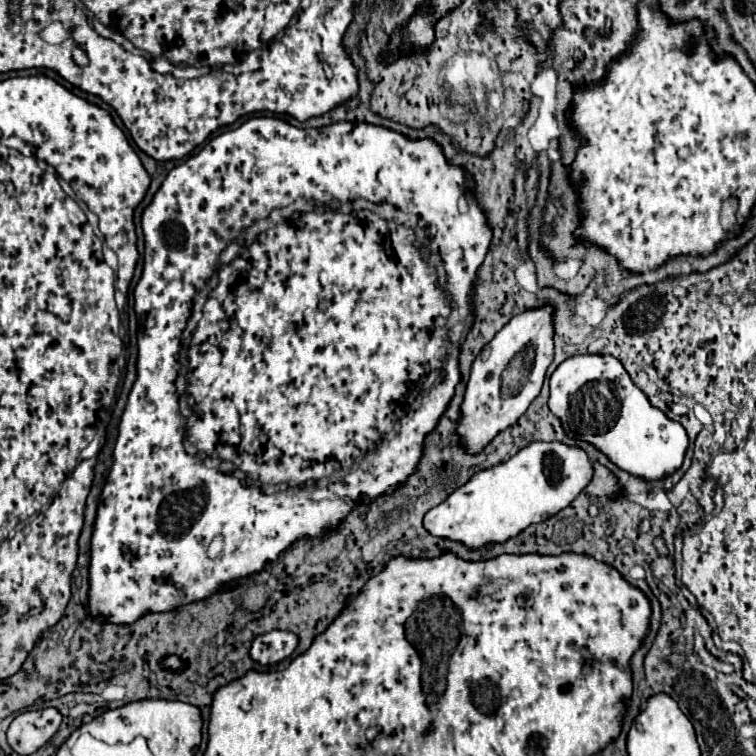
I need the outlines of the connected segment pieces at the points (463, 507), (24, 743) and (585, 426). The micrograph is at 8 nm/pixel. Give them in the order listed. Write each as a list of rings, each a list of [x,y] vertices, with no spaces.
[[[534,441],[508,461],[480,471],[444,503],[430,509],[424,515],[424,529],[434,537],[458,541],[470,551],[490,543],[506,543],[528,525],[542,523],[568,507],[592,481],[592,475],[592,461],[582,447],[570,447],[562,441]]]
[[[54,707],[20,713],[8,727],[8,745],[18,755],[36,753],[58,731],[62,713]]]
[[[574,355],[562,361],[550,375],[550,411],[562,421],[568,435],[572,431],[596,445],[620,469],[648,481],[674,473],[688,449],[684,427],[670,421],[634,385],[622,363],[612,355]]]

